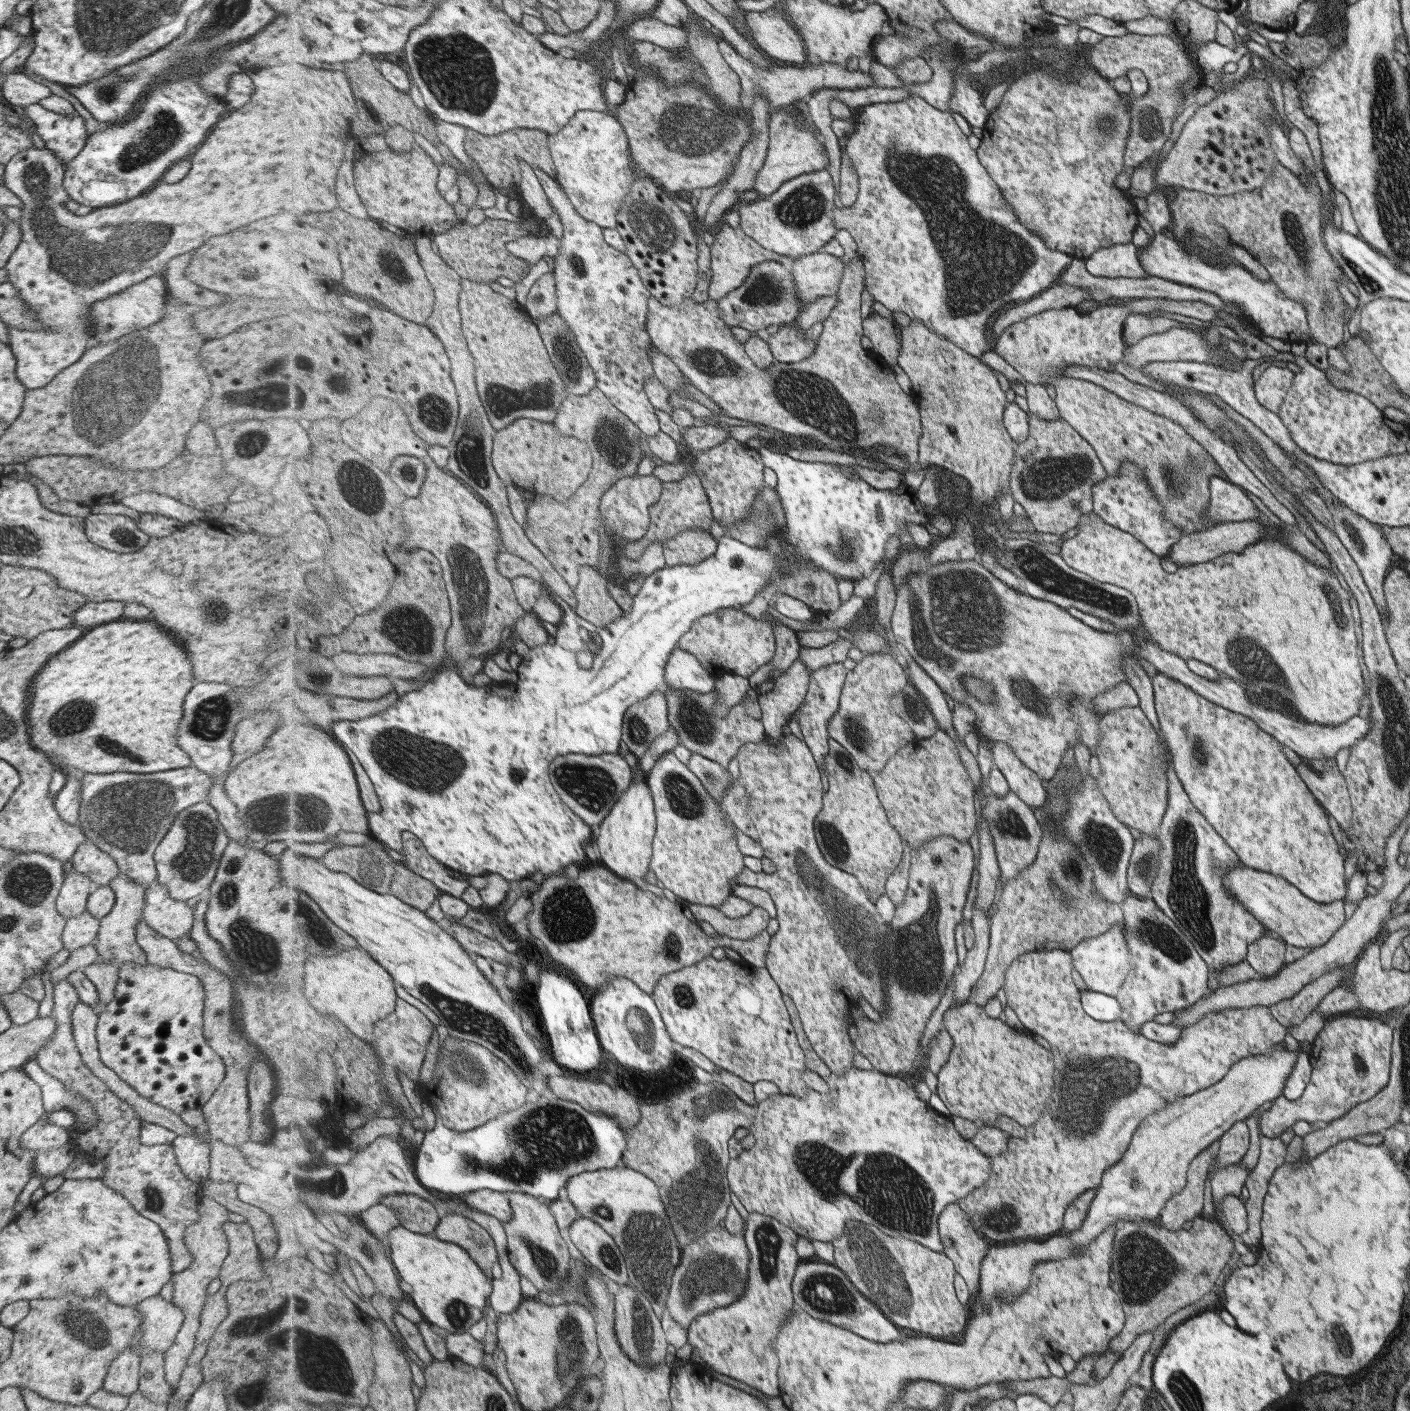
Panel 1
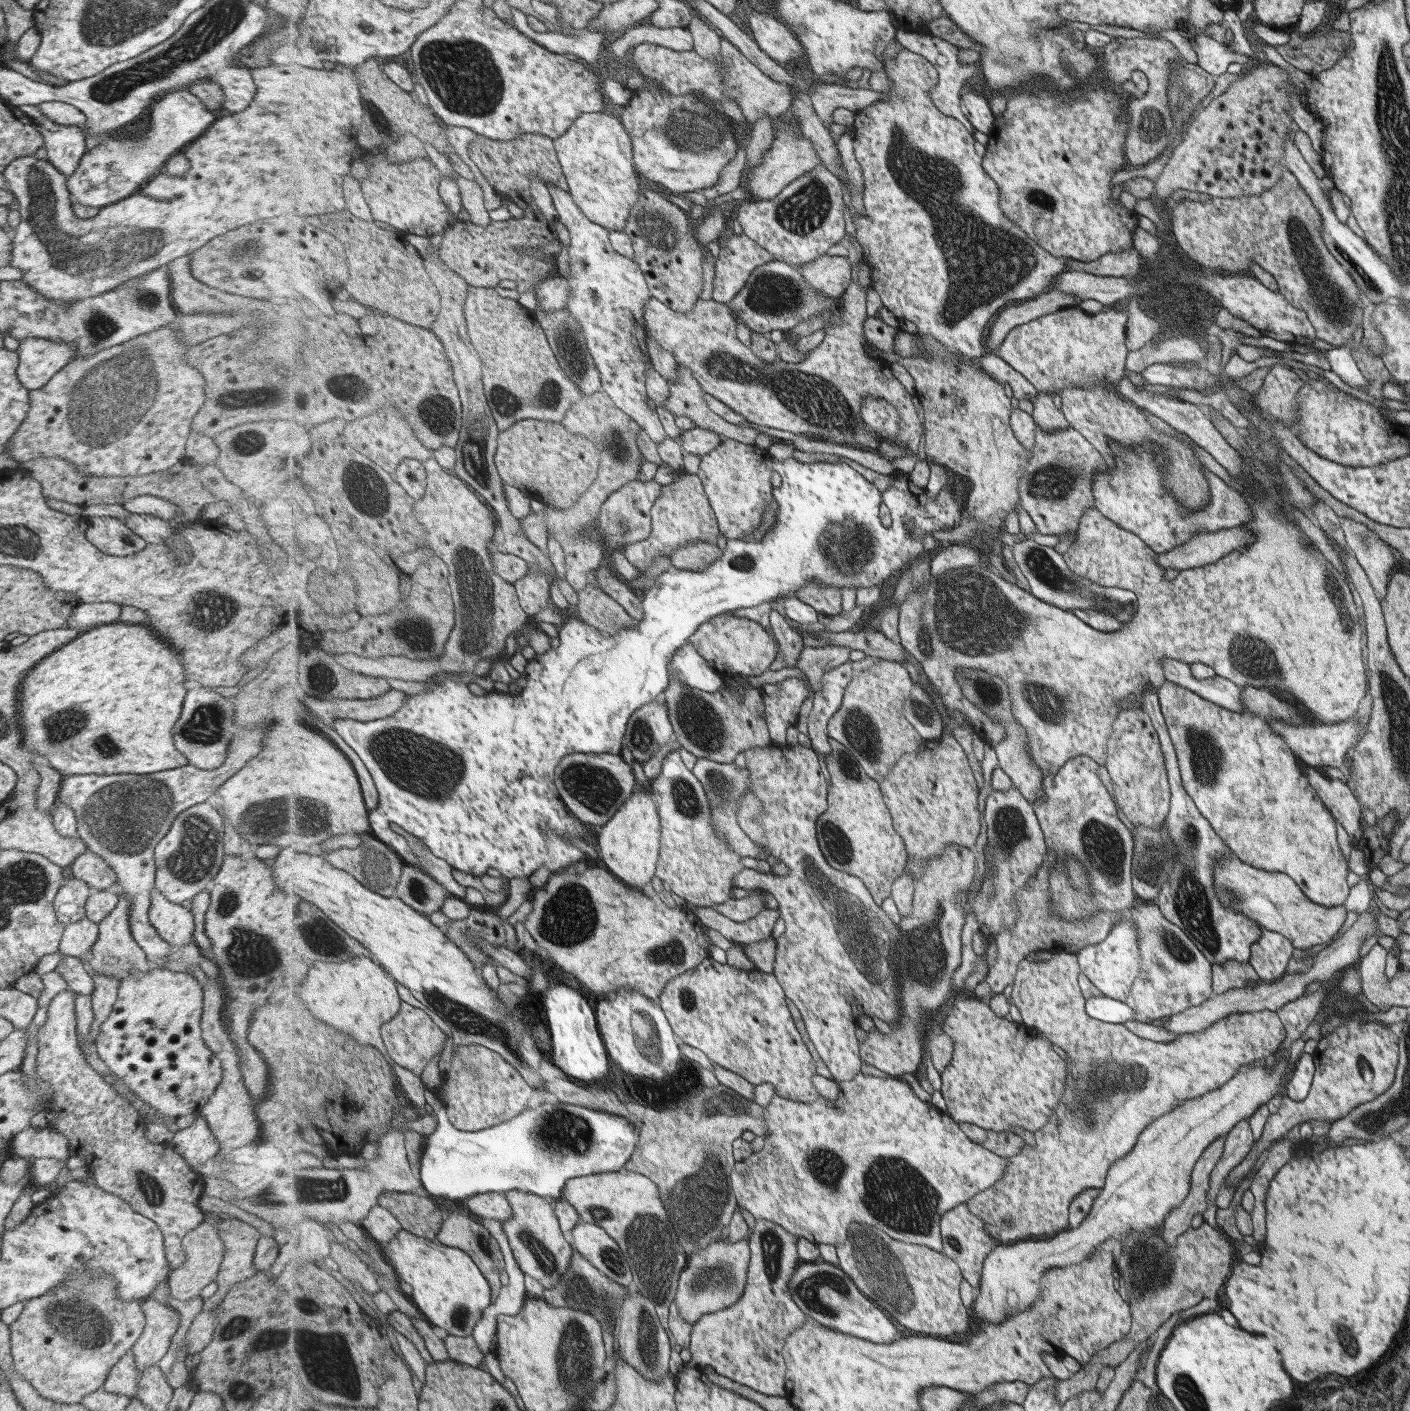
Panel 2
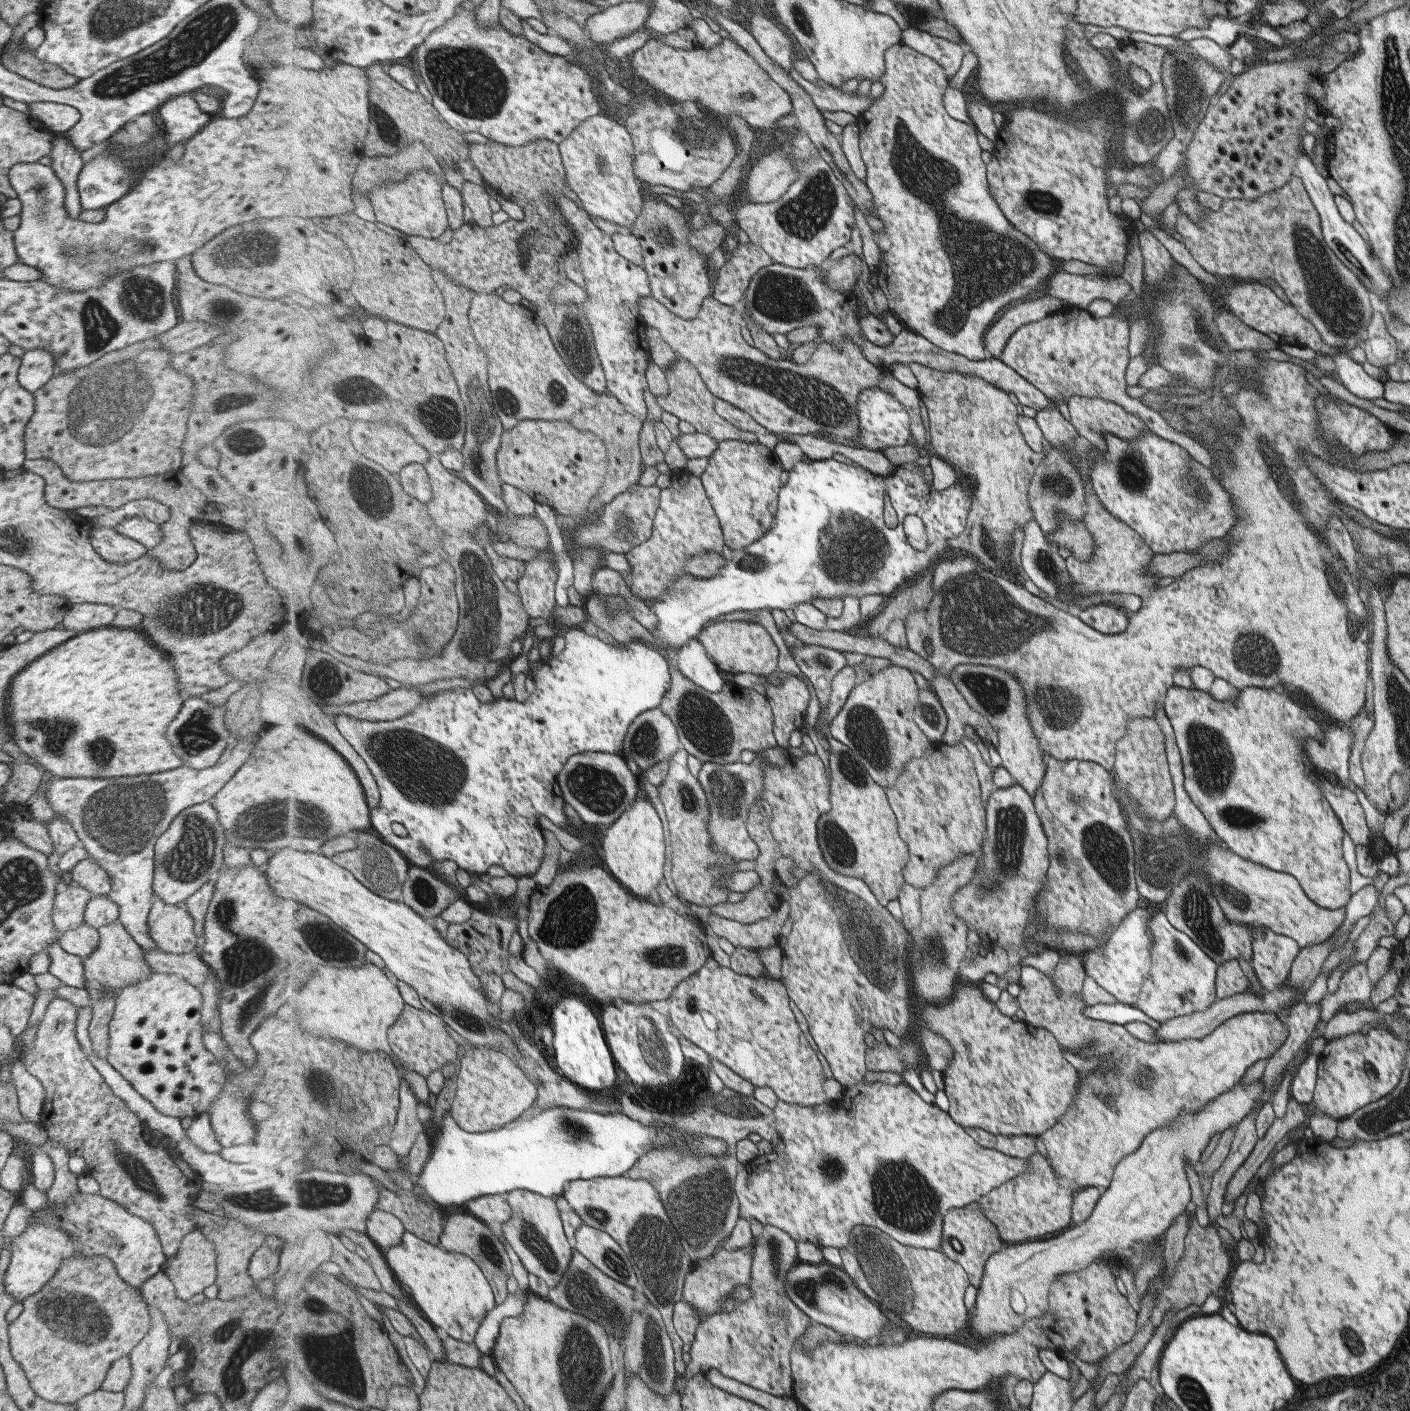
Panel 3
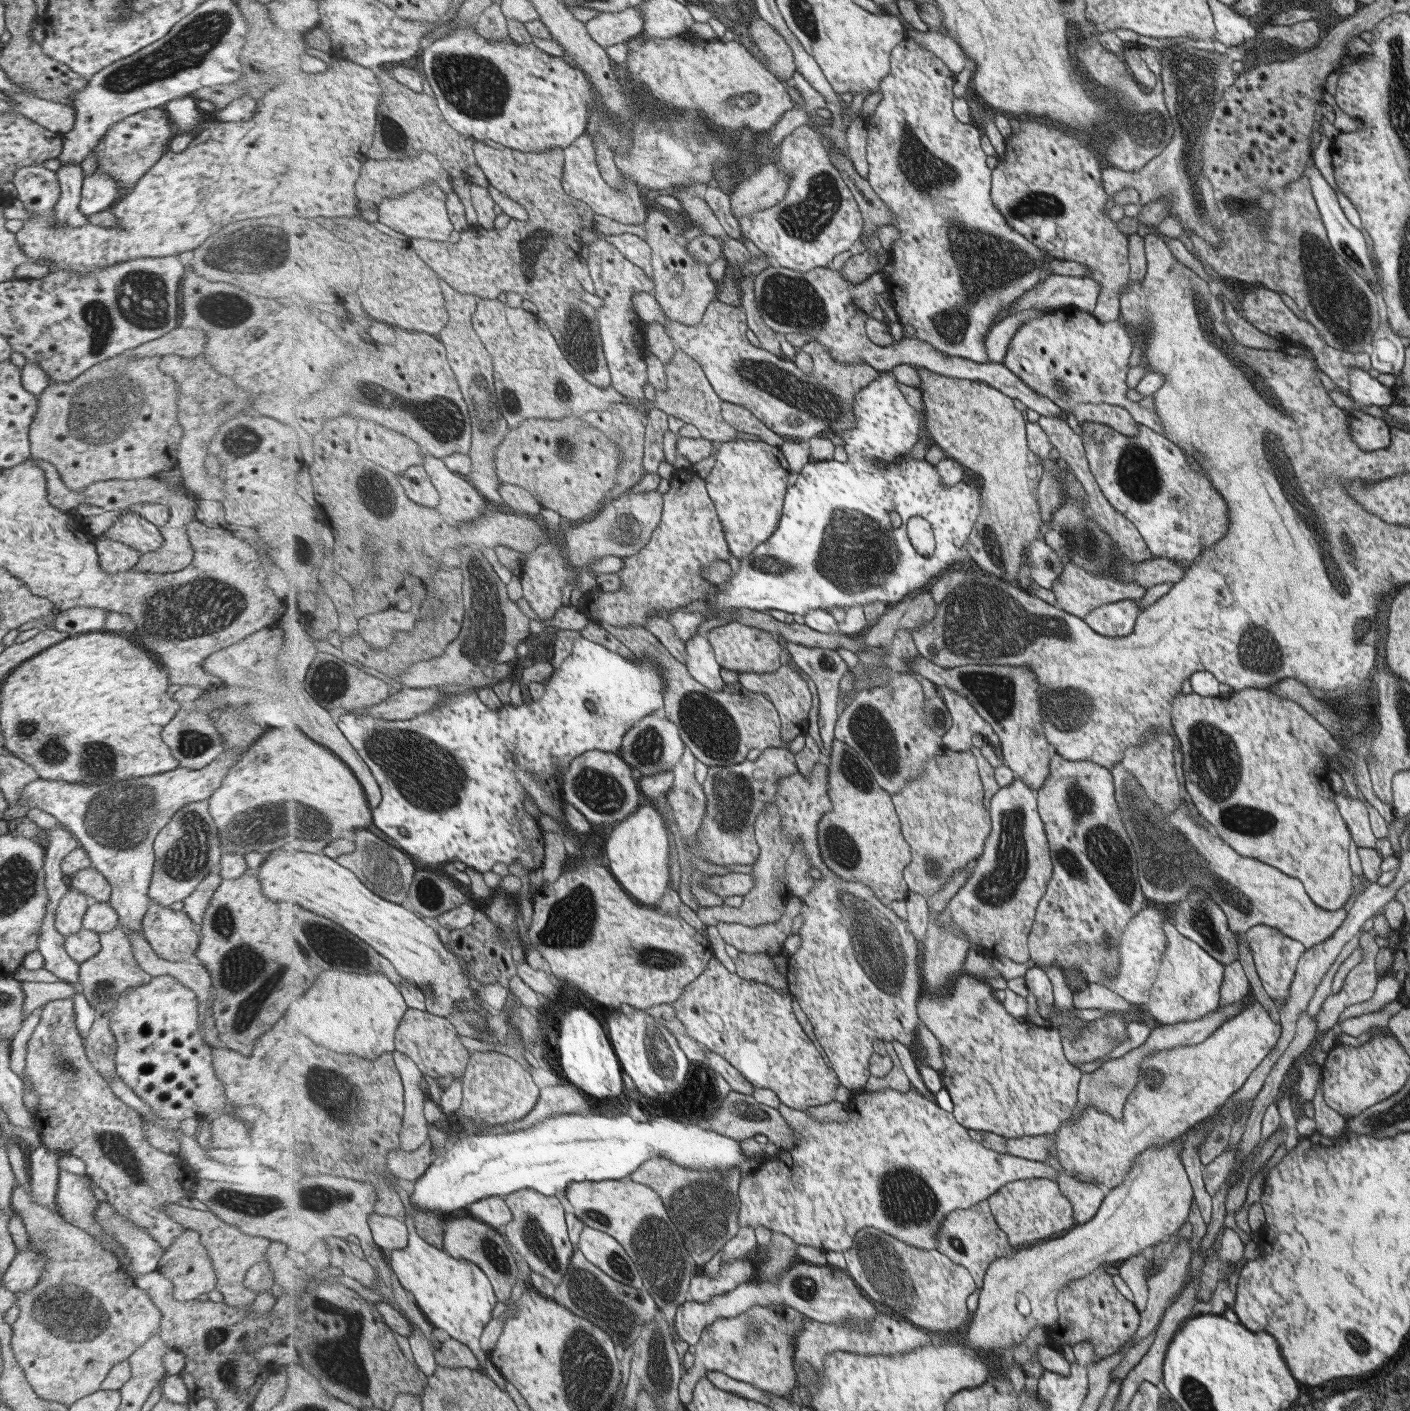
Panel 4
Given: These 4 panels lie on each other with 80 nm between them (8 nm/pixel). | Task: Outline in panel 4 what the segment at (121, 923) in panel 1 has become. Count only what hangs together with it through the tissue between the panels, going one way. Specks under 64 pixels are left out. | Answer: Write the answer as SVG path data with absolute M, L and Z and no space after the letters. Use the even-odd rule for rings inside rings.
M115 928L111 932L99 932L98 943L100 949L91 958L78 964L78 984L87 1004L93 1008L95 1017L110 1012L125 989L141 986L150 981L150 976L139 968L133 958L127 935L120 928Z

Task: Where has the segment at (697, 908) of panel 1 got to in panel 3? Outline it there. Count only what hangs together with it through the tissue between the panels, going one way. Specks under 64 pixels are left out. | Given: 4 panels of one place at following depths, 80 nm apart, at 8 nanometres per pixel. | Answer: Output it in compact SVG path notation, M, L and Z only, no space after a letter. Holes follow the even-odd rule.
M783 902L773 916L753 924L743 924L718 914L710 914L707 924L719 938L730 940L736 947L757 950L779 944L783 924L789 920L791 911L791 903Z

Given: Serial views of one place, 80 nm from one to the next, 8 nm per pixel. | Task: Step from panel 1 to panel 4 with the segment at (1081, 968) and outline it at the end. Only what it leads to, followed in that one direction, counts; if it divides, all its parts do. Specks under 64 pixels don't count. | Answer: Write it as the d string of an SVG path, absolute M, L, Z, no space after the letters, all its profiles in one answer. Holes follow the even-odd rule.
M1148 906L1142 908L1133 918L1129 919L1126 928L1120 934L1118 944L1119 966L1114 974L1103 976L1101 984L1125 1002L1136 1006L1146 1003L1147 991L1156 979L1158 968L1161 966L1162 954L1168 940L1162 931L1162 924L1169 922L1169 912L1161 908Z

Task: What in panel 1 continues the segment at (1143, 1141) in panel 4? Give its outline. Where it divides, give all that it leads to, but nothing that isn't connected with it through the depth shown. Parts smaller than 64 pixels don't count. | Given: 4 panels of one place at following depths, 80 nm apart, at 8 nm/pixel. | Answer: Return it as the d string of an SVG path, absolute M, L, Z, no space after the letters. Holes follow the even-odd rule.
M1050 947L1038 949L1037 951L1023 952L1021 953L1011 964L1004 970L1004 983L999 988L1003 990L1005 996L1005 1006L1009 1006L1013 1012L1015 1012L1019 1022L1024 1026L1025 1030L1031 1031L1033 1034L1037 1034L1039 1038L1044 1038L1049 1043L1052 1051L1055 1051L1056 1063L1058 1064L1059 1078L1058 1080L1058 1092L1056 1092L1056 1099L1053 1101L1053 1109L1048 1114L1040 1116L1038 1122L1032 1124L1032 1126L1024 1127L1026 1130L1025 1137L1023 1138L1008 1138L1008 1147L1005 1152L998 1154L997 1156L990 1157L990 1165L992 1166L992 1172L990 1172L990 1178L987 1182L984 1182L984 1186L976 1188L971 1195L963 1197L959 1201L955 1201L955 1204L963 1212L970 1216L971 1226L975 1229L975 1232L981 1235L983 1238L989 1238L992 1241L1003 1240L1036 1240L1043 1241L1043 1236L1055 1236L1055 1232L1061 1232L1063 1229L1063 1216L1067 1207L1070 1207L1074 1200L1079 1196L1082 1196L1084 1191L1090 1191L1095 1189L1102 1180L1102 1175L1105 1171L1109 1170L1111 1166L1118 1162L1122 1158L1122 1155L1127 1150L1128 1144L1131 1143L1135 1131L1139 1127L1139 1124L1143 1122L1143 1118L1157 1112L1160 1108L1167 1106L1170 1102L1179 1096L1190 1096L1199 1090L1209 1088L1212 1084L1219 1082L1232 1067L1232 1064L1238 1062L1246 1056L1253 1056L1254 1054L1265 1054L1271 1050L1273 1044L1285 1040L1287 1032L1285 1026L1273 1016L1271 1010L1265 1006L1252 1006L1251 1008L1224 1008L1224 1010L1218 1010L1217 1012L1209 1012L1198 1018L1195 1025L1191 1025L1187 1028L1181 1029L1181 1034L1175 1042L1171 1044L1159 1044L1152 1040L1147 1040L1142 1033L1135 1033L1131 1029L1128 1029L1121 1020L1112 1020L1111 1022L1101 1022L1094 1020L1093 1018L1083 1014L1081 1012L1081 1006L1077 1002L1079 998L1079 992L1071 980L1071 970L1073 970L1073 960L1068 951L1064 951L1062 948Z

